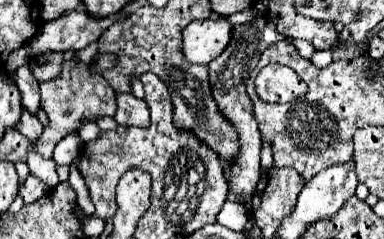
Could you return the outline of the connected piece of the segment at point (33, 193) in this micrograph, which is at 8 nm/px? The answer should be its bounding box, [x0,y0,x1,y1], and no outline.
[18,176,49,204]

